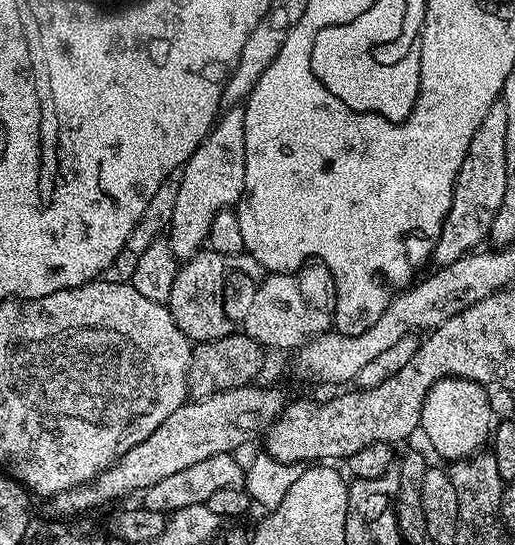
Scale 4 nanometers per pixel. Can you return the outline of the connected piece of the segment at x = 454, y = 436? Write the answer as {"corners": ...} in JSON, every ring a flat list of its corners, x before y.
{"corners":[[446,377,441,379,427,393,427,398,421,411,419,429,427,432,427,441,435,448,439,457,444,457,447,463,470,459,480,452,488,444,493,432,493,420,491,421,491,401,487,398,488,390,478,385,476,381,461,379,460,377]]}

